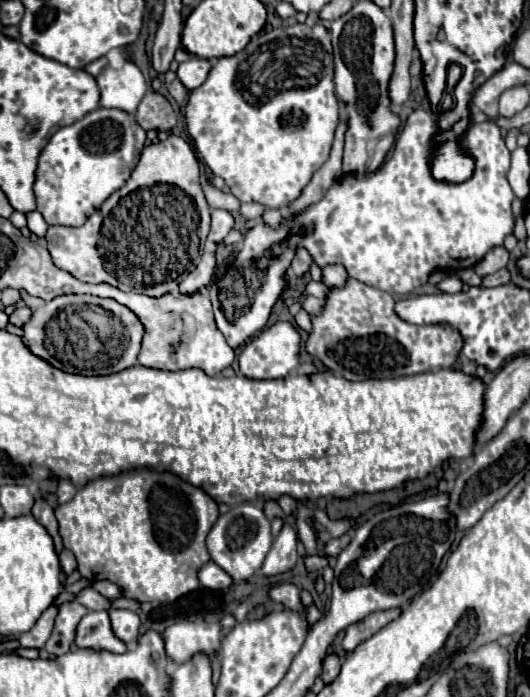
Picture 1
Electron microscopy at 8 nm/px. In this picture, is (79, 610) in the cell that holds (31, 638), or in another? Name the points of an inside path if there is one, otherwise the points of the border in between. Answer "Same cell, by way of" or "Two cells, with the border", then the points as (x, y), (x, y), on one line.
Two cells, with the border (44, 647), (47, 644), (49, 637), (51, 636), (52, 628), (54, 628), (55, 619), (56, 616), (59, 614), (60, 607)

